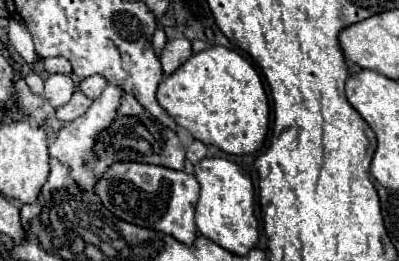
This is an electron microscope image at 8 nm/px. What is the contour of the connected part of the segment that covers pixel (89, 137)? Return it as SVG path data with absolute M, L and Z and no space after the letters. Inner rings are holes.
M106 86L106 90L102 92L102 96L92 102L92 106L88 108L88 112L82 114L80 118L76 118L76 120L68 122L58 132L56 142L50 144L50 156L58 158L62 164L66 164L70 168L70 176L80 186L80 190L92 190L92 186L94 186L94 172L92 172L92 166L88 166L88 160L94 154L94 146L96 146L98 134L102 130L106 130L118 118L120 98L122 98L122 88L120 86Z

